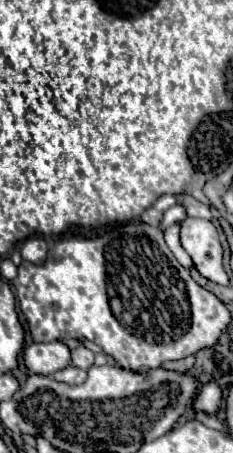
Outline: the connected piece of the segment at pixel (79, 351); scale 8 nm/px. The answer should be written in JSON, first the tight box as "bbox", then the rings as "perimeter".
{"bbox":[70,346,94,370],"perimeter":[[[78,346],[72,350],[72,362],[70,364],[76,368],[82,368],[82,370],[88,370],[94,364],[94,352],[88,350],[86,346]]]}

